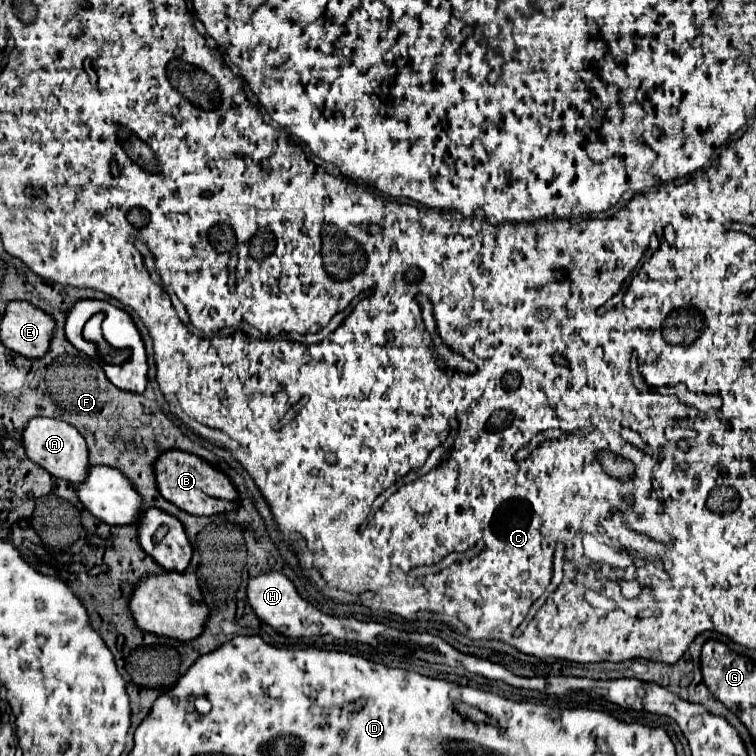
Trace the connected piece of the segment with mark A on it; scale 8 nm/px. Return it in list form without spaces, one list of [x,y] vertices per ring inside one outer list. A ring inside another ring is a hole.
[[[32,418],[24,430],[24,448],[28,458],[40,464],[46,472],[56,478],[62,478],[72,484],[84,482],[84,474],[88,474],[88,448],[84,436],[68,422],[56,418]]]

